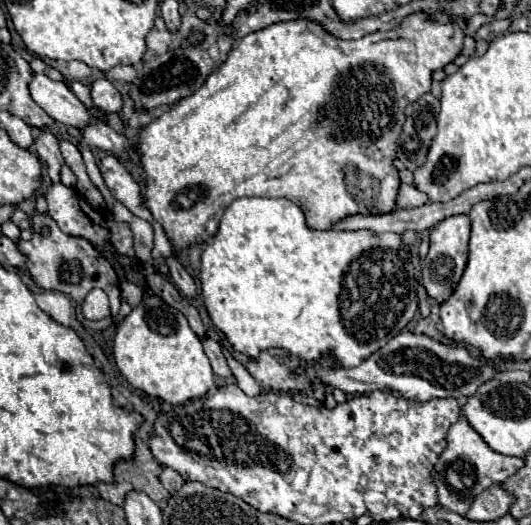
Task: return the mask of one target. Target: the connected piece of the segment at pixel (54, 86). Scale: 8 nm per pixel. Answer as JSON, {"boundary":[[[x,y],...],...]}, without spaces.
{"boundary":[[[33,74],[33,80],[29,82],[31,98],[57,122],[71,124],[71,126],[83,126],[89,122],[89,118],[103,120],[103,112],[93,108],[87,110],[67,88],[65,82],[55,82],[47,78],[45,74]]]}

